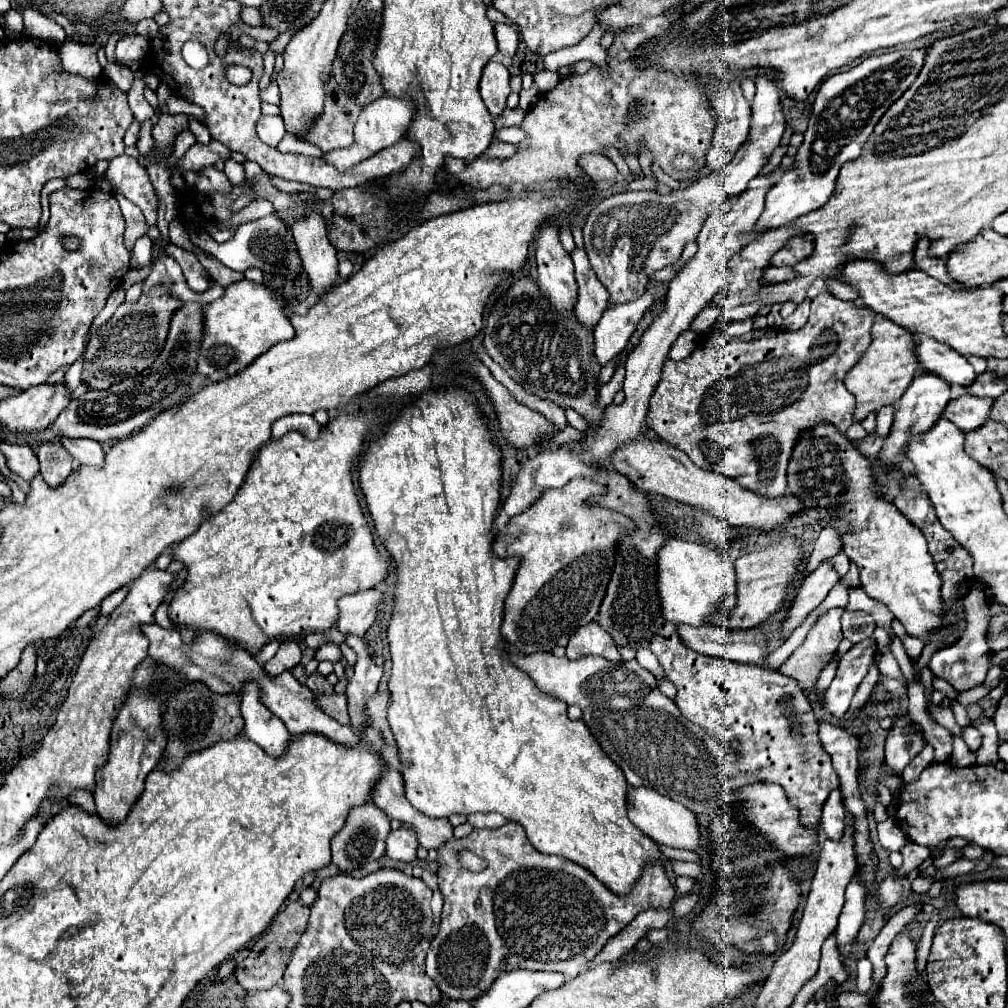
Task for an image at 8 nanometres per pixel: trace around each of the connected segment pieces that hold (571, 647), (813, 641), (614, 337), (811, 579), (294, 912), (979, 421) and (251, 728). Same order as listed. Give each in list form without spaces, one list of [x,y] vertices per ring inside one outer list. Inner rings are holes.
[[[596,622],[580,626],[576,634],[568,640],[568,646],[565,649],[566,656],[571,660],[591,655],[602,656],[610,662],[622,660],[612,636],[606,630],[602,630]]]
[[[832,608],[818,616],[816,624],[808,630],[806,640],[792,652],[792,656],[778,668],[780,674],[790,676],[798,682],[798,686],[808,692],[814,688],[820,672],[834,658],[838,644],[842,642],[840,616],[842,608]]]
[[[662,282],[658,290],[650,288],[634,302],[606,308],[606,312],[602,314],[600,322],[594,328],[594,344],[596,344],[594,354],[600,366],[606,366],[612,358],[616,358],[624,350],[642,314],[654,302],[656,294],[664,294],[666,288],[668,288],[668,282]]]
[[[822,562],[808,578],[804,578],[788,610],[788,616],[780,628],[780,634],[784,640],[788,640],[790,634],[806,620],[806,616],[828,596],[828,592],[832,590],[834,584],[838,584],[838,580],[840,576],[828,562]]]
[[[290,902],[288,906],[284,906],[272,918],[270,926],[254,942],[254,948],[248,952],[248,956],[242,962],[238,962],[238,966],[234,970],[236,980],[238,980],[238,984],[244,990],[248,990],[248,992],[268,990],[268,988],[272,988],[272,986],[276,986],[276,984],[282,982],[282,976],[284,976],[288,958],[290,958],[290,952],[296,948],[296,942],[300,940],[302,932],[306,930],[308,918],[310,918],[310,908],[304,906],[304,904],[300,904],[300,902]]]
[[[962,394],[948,402],[942,416],[956,424],[962,432],[974,432],[988,422],[992,404],[992,398],[976,398],[972,394]]]
[[[256,682],[246,684],[242,692],[242,716],[246,720],[244,734],[252,742],[256,742],[264,752],[274,758],[280,758],[288,750],[292,736],[286,724],[278,716],[274,716],[258,698],[260,692]]]

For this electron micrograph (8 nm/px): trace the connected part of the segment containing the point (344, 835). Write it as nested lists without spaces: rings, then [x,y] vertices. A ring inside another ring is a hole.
[[[366,802],[364,806],[354,806],[348,814],[344,828],[332,838],[332,864],[336,864],[340,870],[354,870],[360,868],[362,864],[382,858],[388,834],[390,834],[390,818],[388,814],[384,814],[382,808],[378,808],[372,802]]]

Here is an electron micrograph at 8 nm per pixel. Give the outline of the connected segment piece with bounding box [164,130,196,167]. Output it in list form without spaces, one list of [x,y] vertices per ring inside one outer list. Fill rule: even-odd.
[[[190,130],[181,132],[175,141],[175,150],[170,158],[164,158],[168,167],[174,167],[176,162],[185,154],[185,152],[196,143],[195,136]]]

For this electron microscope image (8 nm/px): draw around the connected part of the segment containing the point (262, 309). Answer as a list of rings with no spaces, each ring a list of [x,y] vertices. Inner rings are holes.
[[[250,280],[230,284],[218,300],[204,304],[204,336],[200,342],[196,372],[204,376],[234,376],[246,366],[250,366],[258,356],[268,352],[274,344],[292,340],[294,328],[288,322],[288,316],[284,314],[284,304],[286,302],[278,292],[272,292],[270,288]]]

